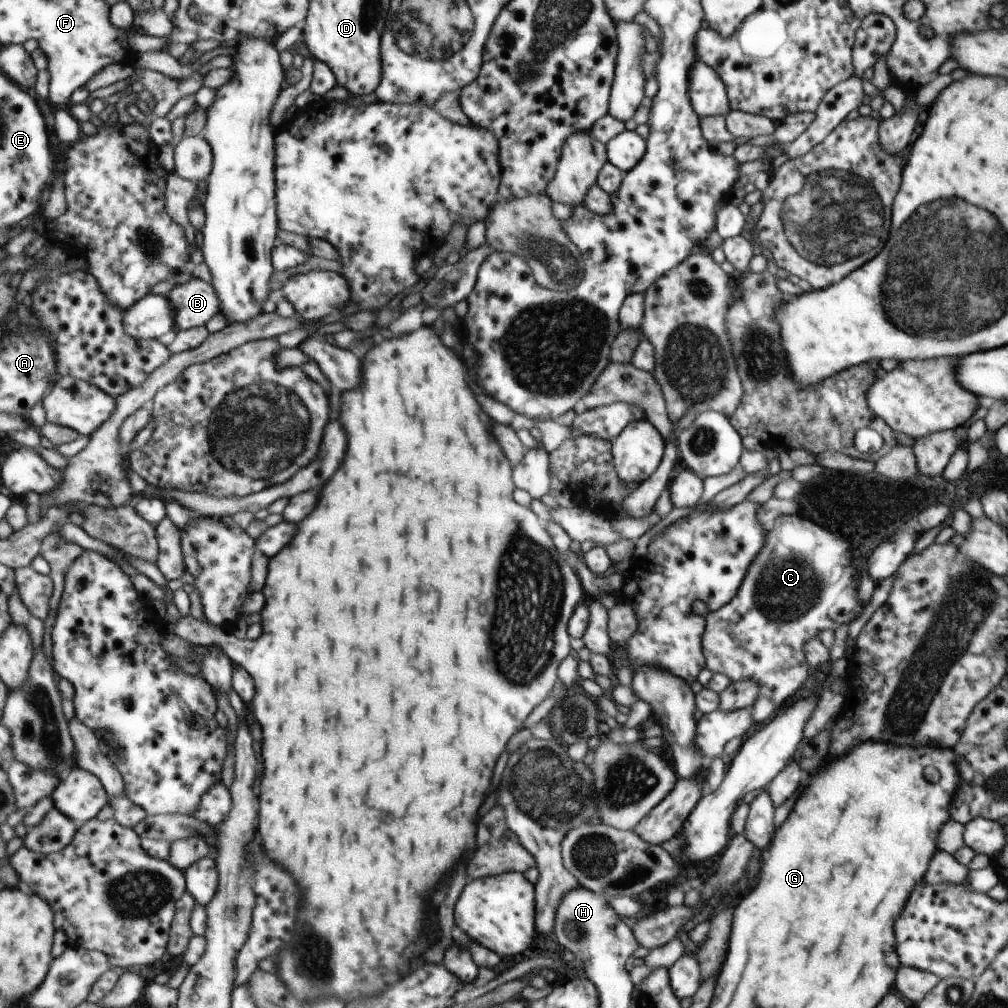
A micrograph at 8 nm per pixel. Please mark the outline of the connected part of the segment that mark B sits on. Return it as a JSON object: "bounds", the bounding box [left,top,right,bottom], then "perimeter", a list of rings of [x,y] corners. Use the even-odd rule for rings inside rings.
{"bounds":[168,278,222,330],"perimeter":[[[193,278],[186,284],[176,284],[168,296],[178,314],[179,330],[207,325],[217,314],[222,313],[222,300],[218,290],[213,283],[201,279]]]}

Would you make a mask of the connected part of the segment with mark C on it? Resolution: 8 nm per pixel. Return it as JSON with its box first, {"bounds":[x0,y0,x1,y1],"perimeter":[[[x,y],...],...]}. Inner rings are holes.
{"bounds":[706,513,868,724],"perimeter":[[[798,513],[780,516],[773,521],[773,527],[766,532],[766,543],[758,552],[749,572],[746,584],[738,600],[731,600],[726,608],[706,614],[706,668],[714,673],[728,676],[731,682],[754,680],[760,686],[758,699],[750,708],[754,724],[768,722],[776,710],[790,698],[808,678],[808,664],[804,660],[804,644],[812,638],[819,638],[823,630],[842,628],[861,616],[868,603],[861,604],[858,598],[860,576],[853,566],[852,548],[840,536],[826,532],[818,524]]]}

